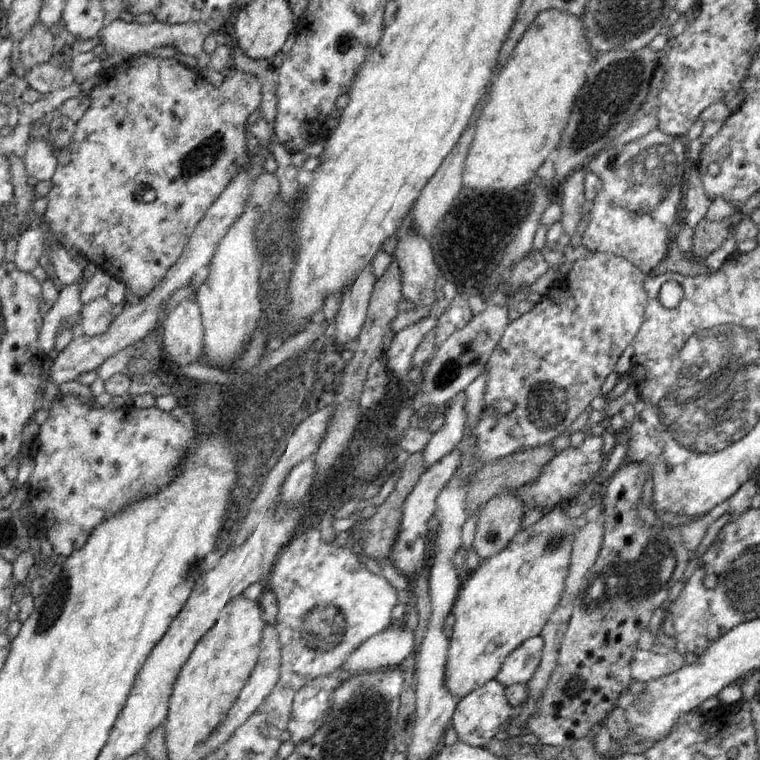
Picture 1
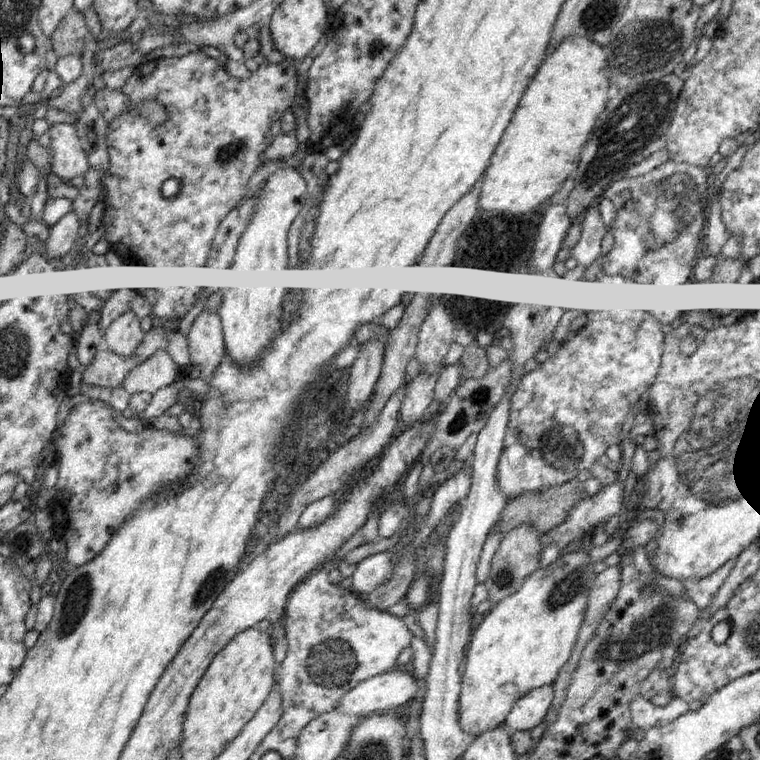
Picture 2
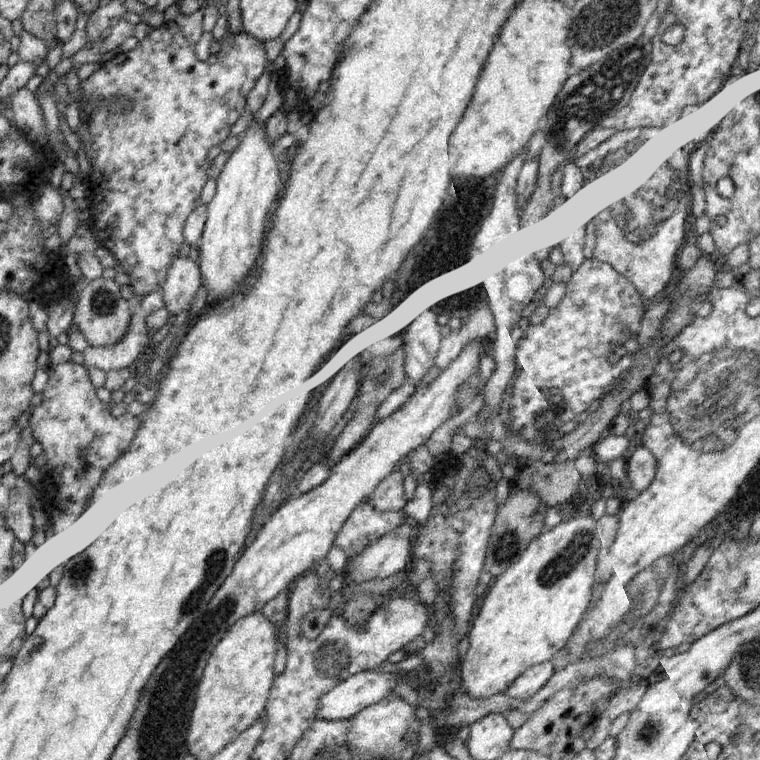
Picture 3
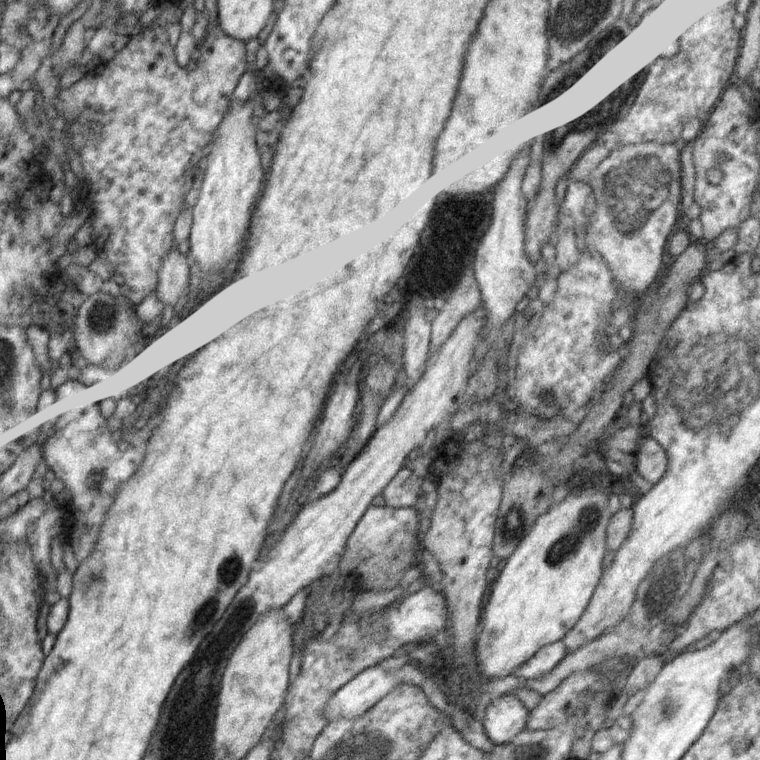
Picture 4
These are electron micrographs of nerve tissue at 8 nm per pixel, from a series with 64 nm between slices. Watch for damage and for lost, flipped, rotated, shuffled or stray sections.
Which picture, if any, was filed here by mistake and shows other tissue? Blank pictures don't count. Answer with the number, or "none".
none

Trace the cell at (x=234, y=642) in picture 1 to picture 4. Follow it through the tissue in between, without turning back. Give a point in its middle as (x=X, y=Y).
(x=254, y=688)

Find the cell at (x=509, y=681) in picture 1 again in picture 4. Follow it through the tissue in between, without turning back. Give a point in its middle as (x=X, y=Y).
(x=546, y=660)

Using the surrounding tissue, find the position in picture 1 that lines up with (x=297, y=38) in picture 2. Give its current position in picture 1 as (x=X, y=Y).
(x=266, y=38)

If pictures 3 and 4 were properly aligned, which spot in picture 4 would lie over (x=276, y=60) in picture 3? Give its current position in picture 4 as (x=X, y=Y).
(x=255, y=60)

